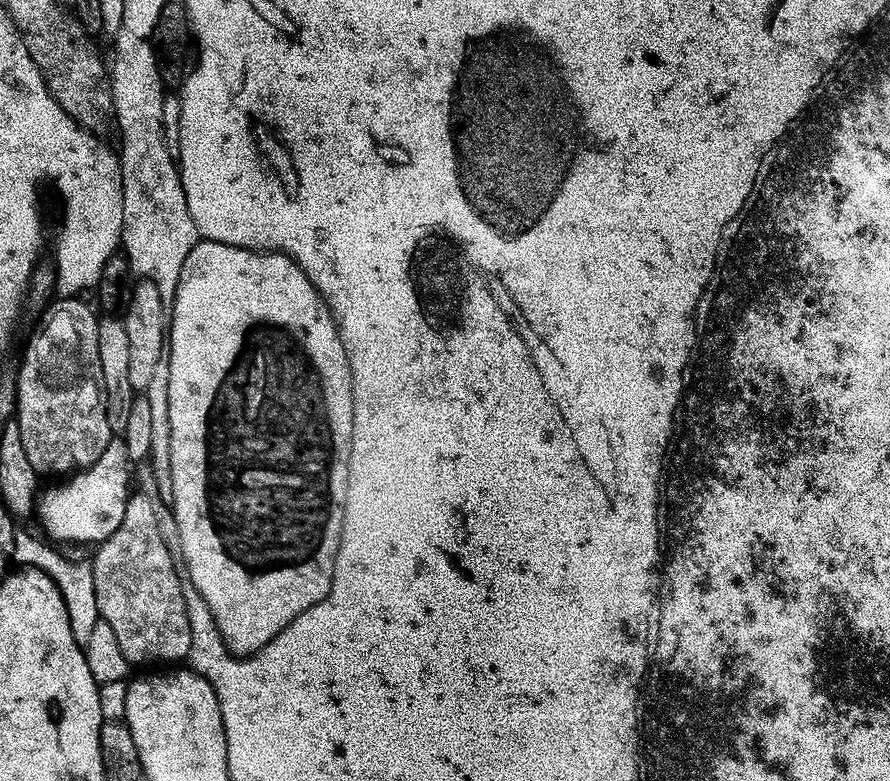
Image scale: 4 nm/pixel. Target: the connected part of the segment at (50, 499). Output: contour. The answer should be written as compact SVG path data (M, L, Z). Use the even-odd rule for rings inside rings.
M113 438L106 446L104 453L98 458L98 462L92 464L90 468L79 471L73 478L65 479L68 481L61 488L49 490L46 496L46 516L49 526L52 527L58 539L77 540L80 544L86 543L87 540L103 542L108 539L110 534L114 534L114 530L118 530L118 526L122 522L122 514L126 514L130 495L128 467L130 467L130 461L123 439Z

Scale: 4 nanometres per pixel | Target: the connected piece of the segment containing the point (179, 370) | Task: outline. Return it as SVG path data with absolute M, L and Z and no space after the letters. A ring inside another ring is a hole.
M203 238L197 239L190 250L170 300L166 352L170 466L174 474L174 502L170 508L176 517L184 565L188 567L188 577L194 582L198 594L202 594L229 652L237 658L247 658L266 647L287 624L298 618L298 614L322 602L332 585L344 521L348 459L354 430L350 362L346 358L346 350L340 341L340 332L336 328L336 321L332 319L328 303L289 256L254 252L251 248L239 248Z

